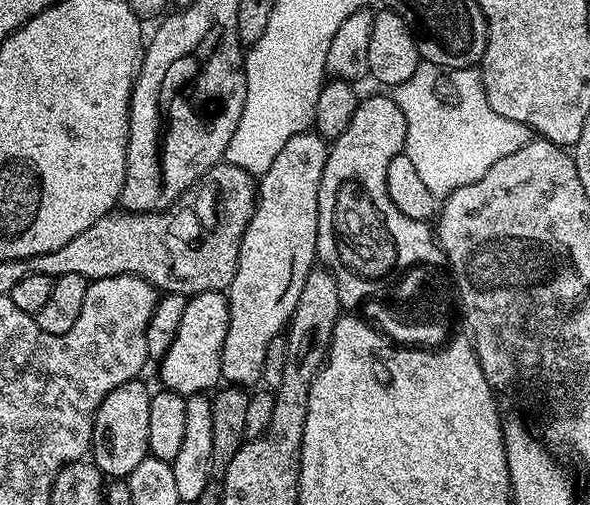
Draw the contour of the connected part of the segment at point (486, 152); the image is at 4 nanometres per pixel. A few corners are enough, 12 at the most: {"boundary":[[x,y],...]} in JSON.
{"boundary":[[419,62],[393,88],[404,153],[439,197],[524,149],[481,74]]}

